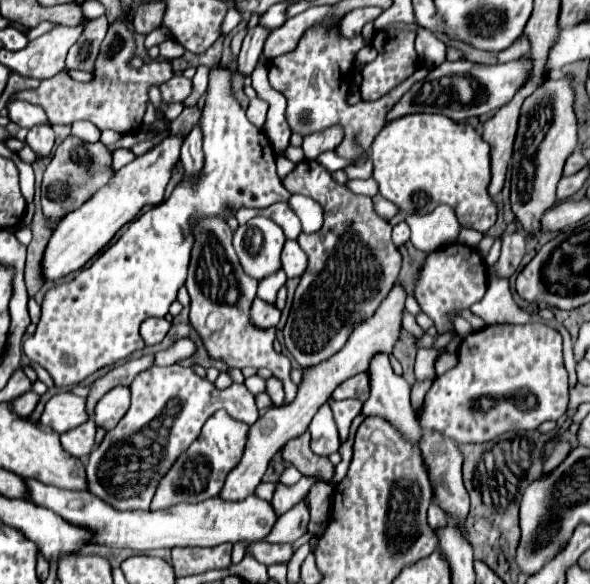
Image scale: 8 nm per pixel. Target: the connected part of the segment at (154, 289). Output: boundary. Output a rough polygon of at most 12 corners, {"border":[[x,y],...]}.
{"border":[[213,66],[201,172],[45,294],[23,352],[55,386],[145,348],[193,230],[291,194]]}

